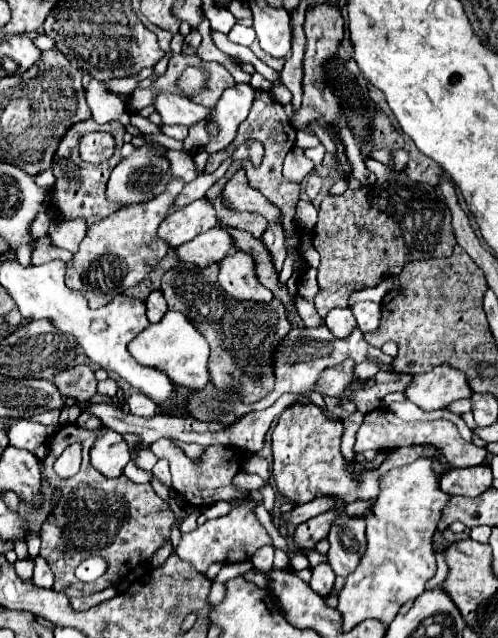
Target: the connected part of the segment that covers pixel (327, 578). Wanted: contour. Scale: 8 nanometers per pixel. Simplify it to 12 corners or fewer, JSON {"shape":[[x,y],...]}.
{"shape":[[329,564],[313,568],[311,588],[319,596],[329,596],[335,572]]}

